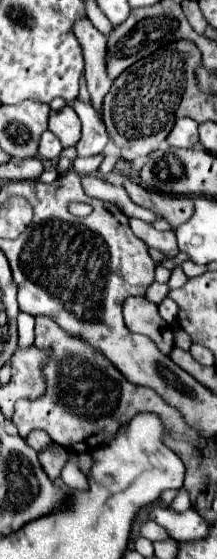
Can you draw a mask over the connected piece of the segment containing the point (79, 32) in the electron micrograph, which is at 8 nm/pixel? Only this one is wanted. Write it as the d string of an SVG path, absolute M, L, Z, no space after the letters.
M80 18L80 22L74 22L72 32L82 46L82 54L86 62L84 76L86 76L90 100L100 110L104 94L112 86L112 80L106 74L106 38L92 26L88 18Z

